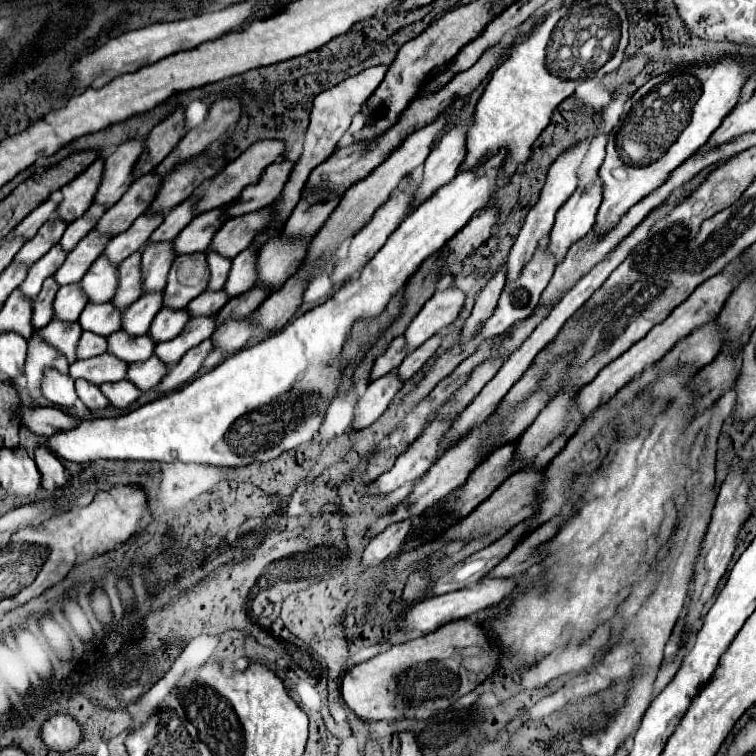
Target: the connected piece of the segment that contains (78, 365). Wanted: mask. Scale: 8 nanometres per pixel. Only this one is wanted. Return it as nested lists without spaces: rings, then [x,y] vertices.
[[[102,354],[102,356],[94,356],[88,360],[76,360],[70,366],[70,376],[72,380],[84,378],[96,386],[104,384],[104,382],[118,382],[126,378],[126,362],[114,358],[112,354]]]

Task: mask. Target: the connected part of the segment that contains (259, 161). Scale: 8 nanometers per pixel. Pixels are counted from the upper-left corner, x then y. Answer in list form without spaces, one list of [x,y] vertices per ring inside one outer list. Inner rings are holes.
[[[262,140],[262,142],[256,142],[252,144],[246,152],[242,152],[234,162],[226,164],[214,178],[210,178],[204,188],[198,188],[194,192],[194,196],[198,198],[196,204],[194,204],[194,214],[204,214],[208,210],[214,210],[214,208],[222,208],[226,206],[230,200],[238,198],[238,194],[248,186],[248,184],[254,184],[258,182],[260,174],[264,172],[264,168],[268,164],[272,164],[278,156],[282,156],[284,152],[284,144],[280,140]]]

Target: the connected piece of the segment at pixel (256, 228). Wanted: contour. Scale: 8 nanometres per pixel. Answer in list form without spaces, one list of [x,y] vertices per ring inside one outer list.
[[[270,208],[266,210],[258,210],[254,214],[246,214],[246,216],[238,216],[238,218],[230,218],[228,222],[222,224],[222,228],[214,234],[210,248],[206,250],[206,254],[218,252],[224,258],[236,258],[242,250],[246,250],[252,242],[252,238],[264,230],[264,226],[270,222]]]

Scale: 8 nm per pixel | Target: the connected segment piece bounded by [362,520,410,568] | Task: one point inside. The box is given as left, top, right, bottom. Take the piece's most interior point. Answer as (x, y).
(389, 543)

